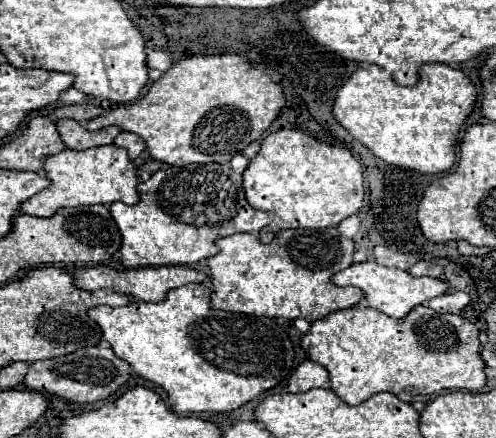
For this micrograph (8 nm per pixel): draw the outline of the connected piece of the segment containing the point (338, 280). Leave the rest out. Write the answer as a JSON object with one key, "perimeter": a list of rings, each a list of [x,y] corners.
{"perimeter":[[[376,262],[354,264],[354,266],[334,274],[332,282],[336,286],[358,286],[358,288],[362,288],[366,292],[366,298],[364,298],[366,304],[370,308],[376,308],[376,310],[384,312],[386,316],[392,316],[392,318],[404,318],[414,306],[420,306],[426,300],[432,300],[432,298],[448,292],[448,284],[438,280],[438,278],[426,278],[426,276],[416,278],[416,276],[410,276],[408,272],[404,272],[404,270],[380,266]]]}

